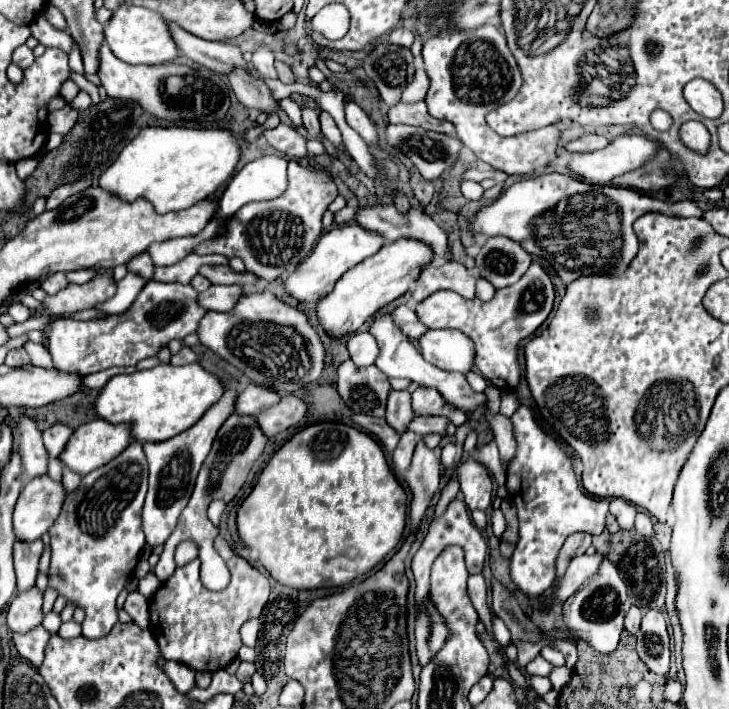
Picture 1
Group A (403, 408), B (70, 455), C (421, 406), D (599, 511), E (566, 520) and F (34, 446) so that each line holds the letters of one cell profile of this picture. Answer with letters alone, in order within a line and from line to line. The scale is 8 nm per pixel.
A
B
C
D E
F

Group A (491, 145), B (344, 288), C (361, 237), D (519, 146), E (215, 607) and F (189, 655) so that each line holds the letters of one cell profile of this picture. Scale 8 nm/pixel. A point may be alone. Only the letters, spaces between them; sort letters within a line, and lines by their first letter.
A D
B
C
E F

